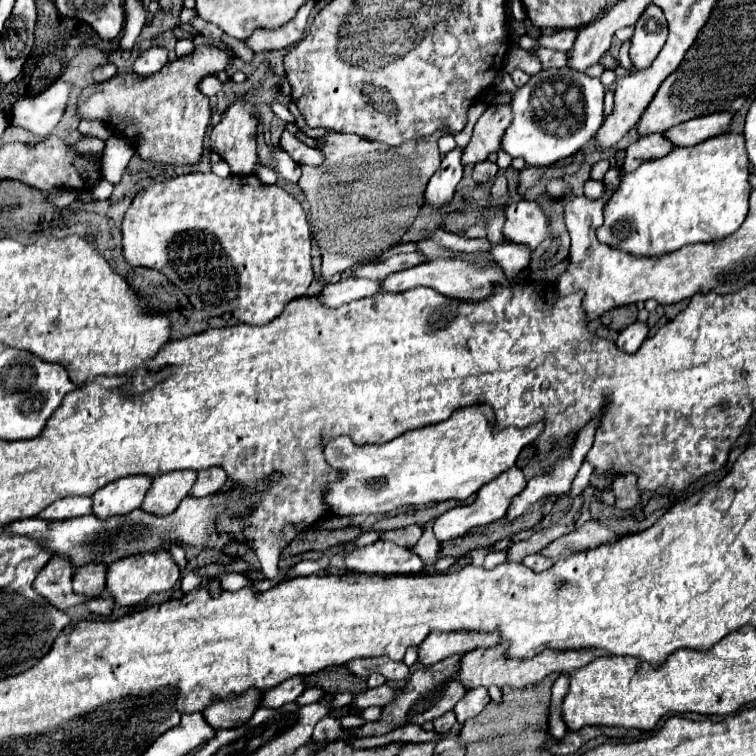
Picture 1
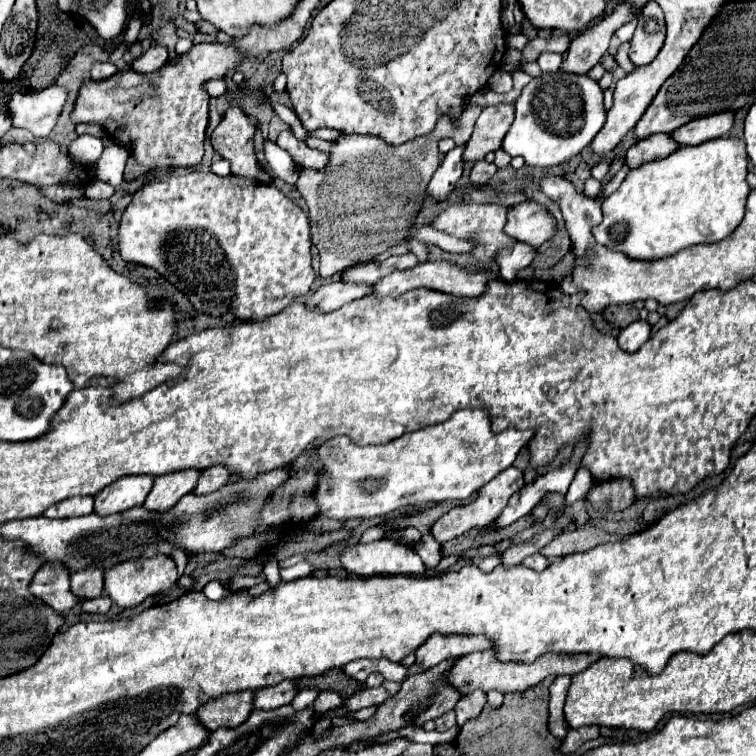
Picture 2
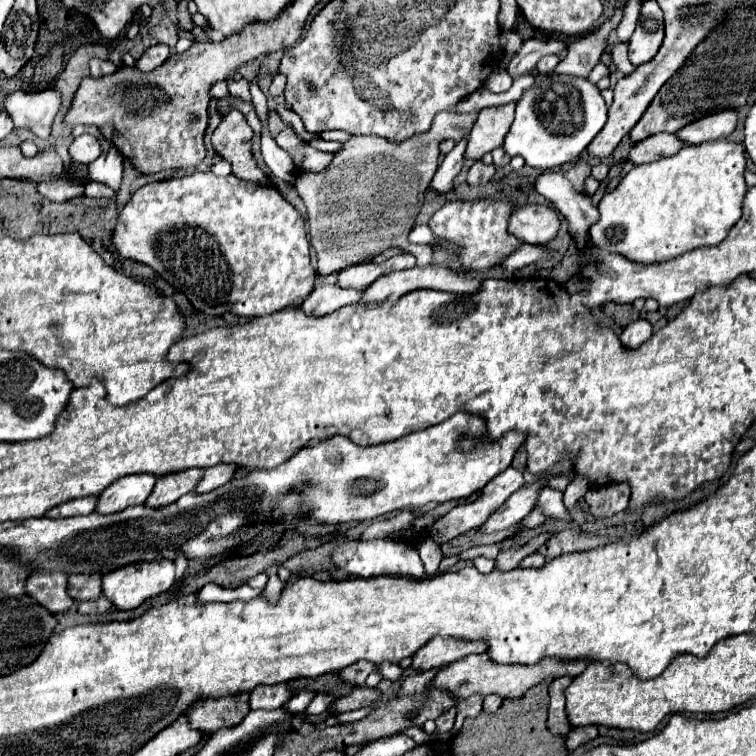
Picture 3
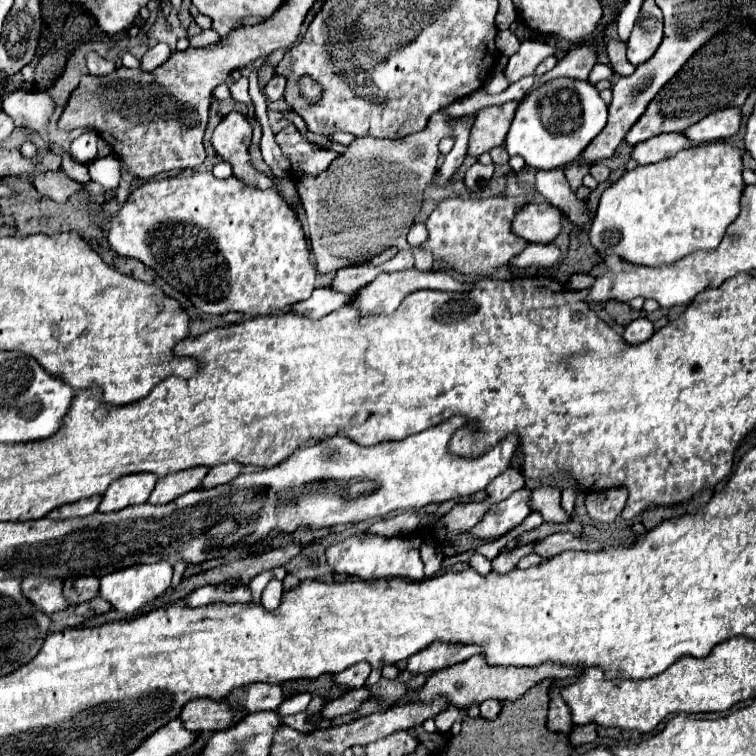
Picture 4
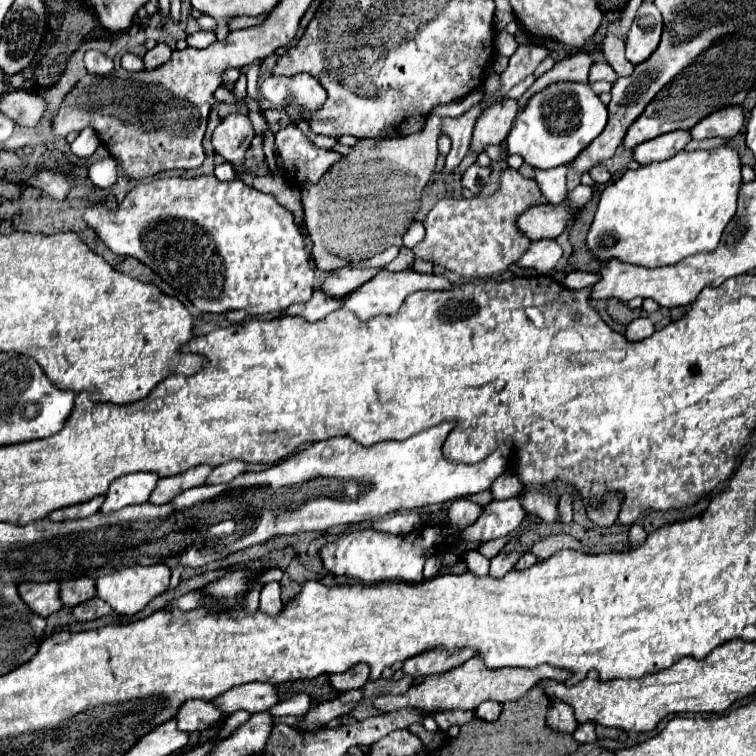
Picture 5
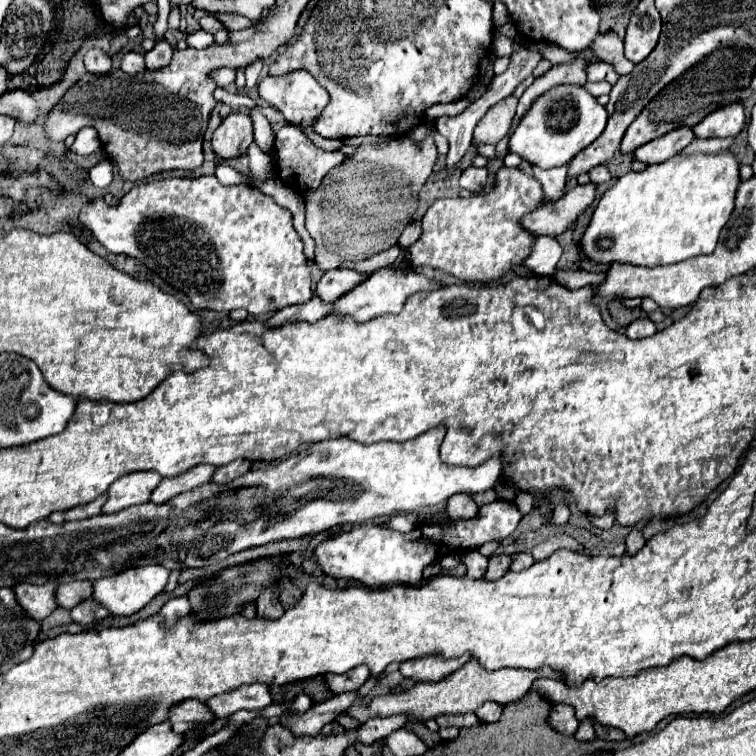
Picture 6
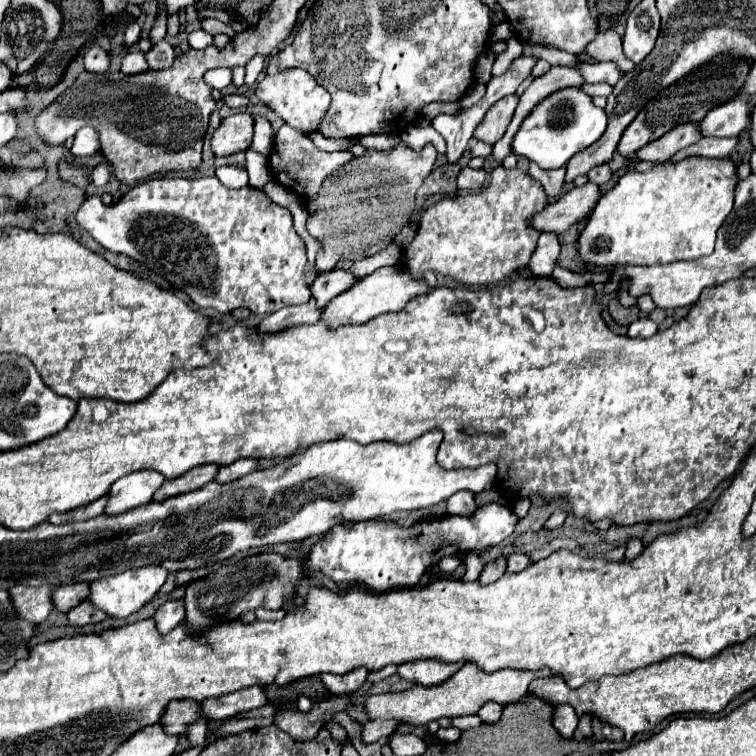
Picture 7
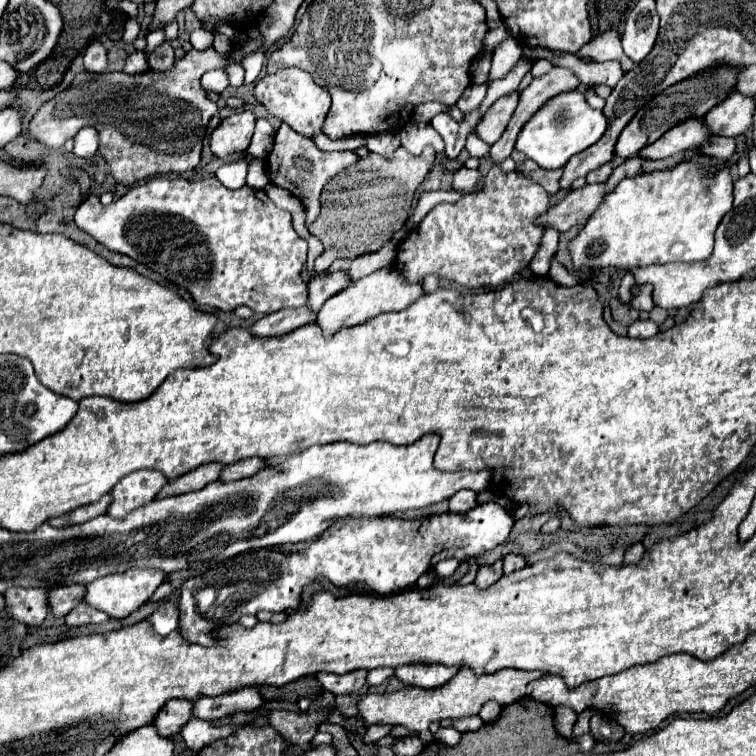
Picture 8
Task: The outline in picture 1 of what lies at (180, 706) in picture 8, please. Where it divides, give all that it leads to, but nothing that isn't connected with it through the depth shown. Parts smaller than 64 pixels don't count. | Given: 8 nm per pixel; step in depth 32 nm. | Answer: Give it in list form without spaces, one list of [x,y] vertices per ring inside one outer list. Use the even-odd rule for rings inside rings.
[[[250,688],[246,694],[236,696],[236,698],[226,698],[218,700],[212,706],[204,710],[204,716],[208,724],[216,730],[220,728],[236,728],[252,718],[252,712],[260,706],[264,696],[264,690]]]

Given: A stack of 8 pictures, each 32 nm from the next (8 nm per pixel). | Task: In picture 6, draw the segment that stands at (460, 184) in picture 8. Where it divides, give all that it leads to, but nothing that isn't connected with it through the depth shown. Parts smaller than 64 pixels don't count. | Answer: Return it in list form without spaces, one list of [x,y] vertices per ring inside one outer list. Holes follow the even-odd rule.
[[[470,166],[462,172],[460,176],[460,186],[472,194],[478,194],[484,186],[486,186],[486,180],[488,180],[488,170],[486,168],[476,168],[476,166]]]

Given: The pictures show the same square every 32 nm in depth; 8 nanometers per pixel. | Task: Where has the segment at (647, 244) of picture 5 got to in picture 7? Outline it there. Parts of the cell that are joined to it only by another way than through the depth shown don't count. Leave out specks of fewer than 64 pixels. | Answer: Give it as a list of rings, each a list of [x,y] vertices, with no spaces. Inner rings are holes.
[[[688,156],[680,162],[658,164],[646,172],[624,174],[596,204],[588,226],[580,234],[576,248],[582,264],[634,264],[654,266],[670,264],[678,260],[696,260],[712,254],[716,244],[716,232],[724,224],[734,206],[734,188],[738,184],[736,162],[728,158],[704,158]]]

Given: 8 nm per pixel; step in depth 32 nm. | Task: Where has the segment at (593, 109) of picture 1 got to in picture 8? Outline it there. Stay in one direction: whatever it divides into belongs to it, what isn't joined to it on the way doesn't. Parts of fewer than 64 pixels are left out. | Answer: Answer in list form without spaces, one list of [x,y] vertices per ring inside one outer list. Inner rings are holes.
[[[578,90],[572,92],[562,92],[560,96],[554,96],[524,124],[516,138],[514,150],[526,154],[526,158],[534,160],[540,168],[562,168],[574,154],[586,150],[594,142],[602,138],[606,130],[606,116],[602,110],[594,110],[588,102],[586,96]]]

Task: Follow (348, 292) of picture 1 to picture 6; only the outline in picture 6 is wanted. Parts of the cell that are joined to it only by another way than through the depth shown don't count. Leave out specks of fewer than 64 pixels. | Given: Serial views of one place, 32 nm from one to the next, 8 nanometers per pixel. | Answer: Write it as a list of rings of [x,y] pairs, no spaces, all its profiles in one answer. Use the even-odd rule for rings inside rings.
[[[312,296],[310,302],[306,304],[294,304],[294,306],[288,306],[280,312],[276,312],[268,324],[274,324],[274,326],[280,326],[284,324],[286,320],[304,320],[304,322],[318,322],[320,318],[324,318],[328,312],[332,310],[332,302],[322,302],[320,296]]]

